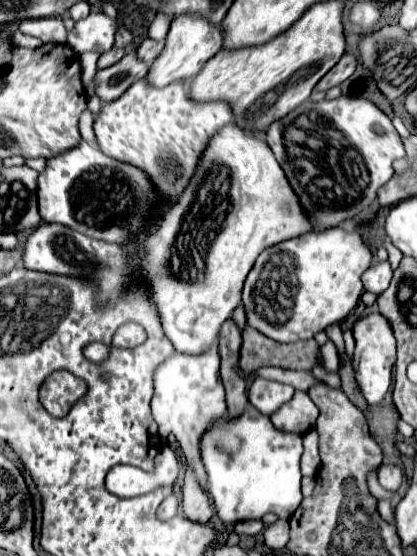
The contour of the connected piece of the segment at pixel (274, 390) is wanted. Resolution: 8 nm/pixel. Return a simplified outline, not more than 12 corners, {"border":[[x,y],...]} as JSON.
{"border":[[257,377],[249,387],[249,403],[273,415],[295,389]]}

